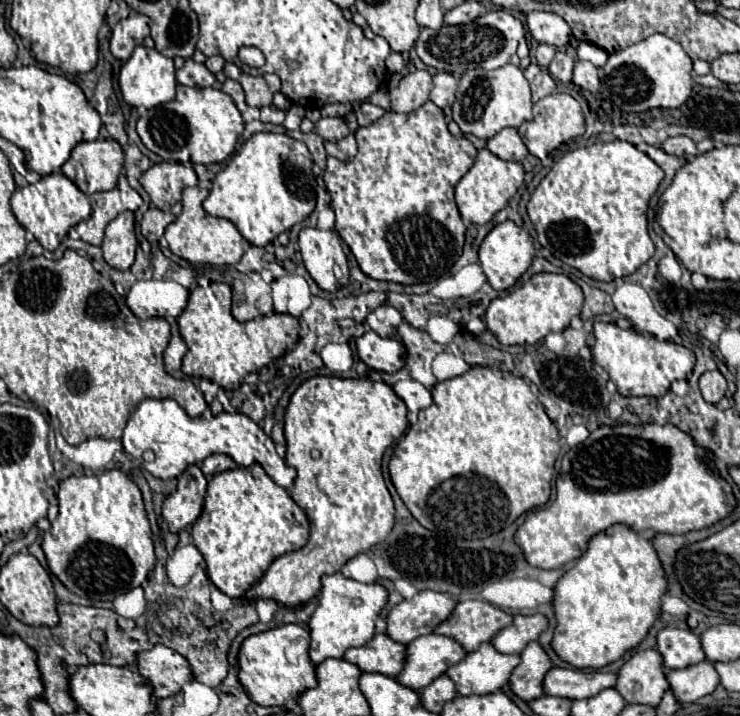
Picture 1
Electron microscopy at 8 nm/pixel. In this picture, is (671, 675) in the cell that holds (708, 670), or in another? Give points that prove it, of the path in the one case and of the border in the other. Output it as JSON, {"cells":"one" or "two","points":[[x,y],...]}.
{"cells":"one","points":[[690,677]]}

